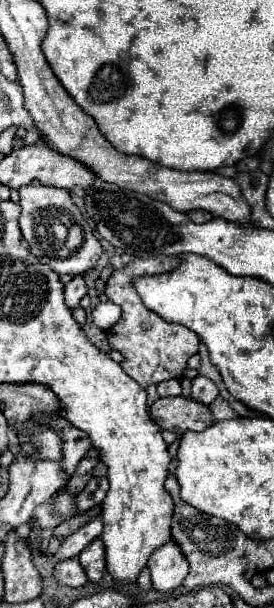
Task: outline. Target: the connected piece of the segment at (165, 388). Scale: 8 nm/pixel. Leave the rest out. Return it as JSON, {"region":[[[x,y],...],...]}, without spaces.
{"region":[[[169,379],[157,385],[157,391],[161,397],[169,397],[169,395],[181,395],[181,385],[179,379]]]}

